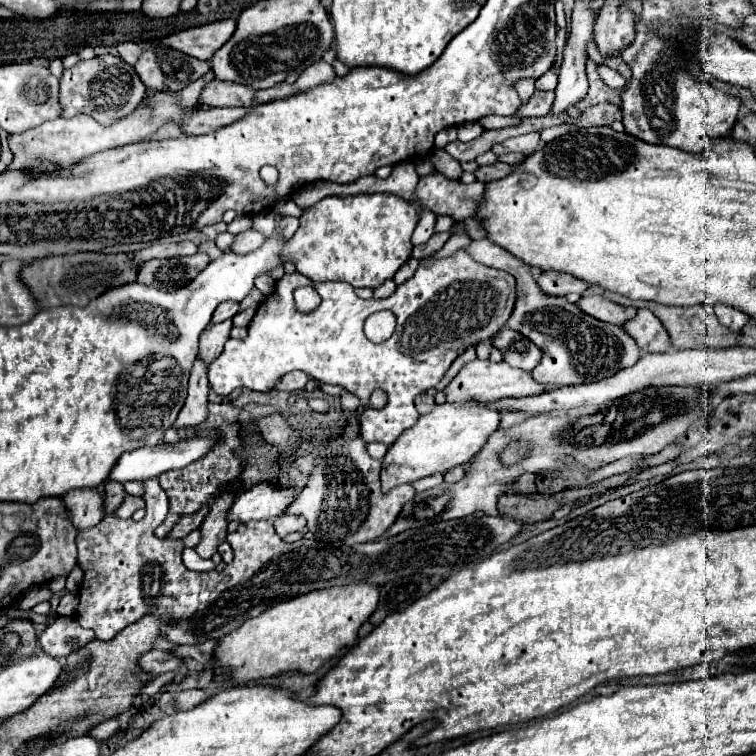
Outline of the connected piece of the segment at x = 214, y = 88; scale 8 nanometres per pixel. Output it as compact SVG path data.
M214 79L204 85L198 105L210 105L210 107L254 107L252 105L254 91L250 87L244 87L240 83L230 83L230 81L220 81Z

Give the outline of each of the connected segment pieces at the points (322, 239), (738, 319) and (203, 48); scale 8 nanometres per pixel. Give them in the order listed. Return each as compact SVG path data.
M358 193L348 197L324 197L316 205L308 207L300 217L300 227L294 237L280 251L284 261L292 261L296 269L312 279L314 283L324 281L346 281L352 287L376 289L386 279L392 279L395 273L410 259L412 253L412 231L418 223L418 209L414 201L406 201L392 193Z
M714 305L714 313L718 315L720 323L726 325L726 327L730 327L732 331L740 331L748 323L748 319L750 319L744 311L734 309L730 305Z
M234 19L214 21L208 25L178 31L178 33L162 39L162 45L176 49L176 51L182 51L190 57L208 61L214 55L214 51L218 51L232 37L234 29L236 29Z

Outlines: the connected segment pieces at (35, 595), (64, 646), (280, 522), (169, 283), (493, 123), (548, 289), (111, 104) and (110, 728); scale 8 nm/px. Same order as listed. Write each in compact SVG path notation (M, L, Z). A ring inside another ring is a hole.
M42 585L42 587L36 587L36 589L32 589L32 591L28 591L24 597L22 597L22 601L18 603L18 607L22 607L22 609L32 609L36 603L42 603L42 601L50 601L50 597L52 597L54 593L46 587L46 585Z
M60 617L48 625L40 637L42 649L52 657L66 657L94 639L94 631L82 629L76 619Z
M284 513L284 515L280 515L280 517L274 519L274 527L276 527L276 533L278 533L280 537L298 531L298 529L302 529L304 525L306 525L306 519L304 519L302 515L288 515L288 513Z
M198 251L190 257L150 259L140 265L136 281L154 285L158 289L174 291L180 285L186 285L188 281L192 281L208 263L210 263L210 257L202 251Z
M486 115L486 117L482 117L482 119L478 119L478 123L486 129L502 129L502 127L510 127L510 125L516 125L516 123L520 123L520 119L518 117L500 117L500 115Z
M542 271L538 275L538 285L544 293L550 295L568 295L568 293L582 295L588 289L586 281L560 271Z
M100 55L90 61L80 61L78 65L64 69L64 75L60 77L62 117L74 117L78 113L84 113L94 117L98 123L108 125L136 111L144 95L146 87L142 85L134 67L114 55Z
M112 719L112 721L106 721L106 723L98 725L98 727L92 727L92 731L88 731L88 735L96 737L98 741L104 741L104 739L112 737L116 731L118 731L118 721Z

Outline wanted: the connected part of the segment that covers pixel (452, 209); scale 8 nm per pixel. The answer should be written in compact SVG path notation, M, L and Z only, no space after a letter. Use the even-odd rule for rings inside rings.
M432 173L420 177L414 199L418 201L420 207L430 209L436 217L448 215L454 221L462 221L466 217L474 217L482 193L484 193L484 183L480 181L466 185L460 179L456 181L448 179L442 173Z

